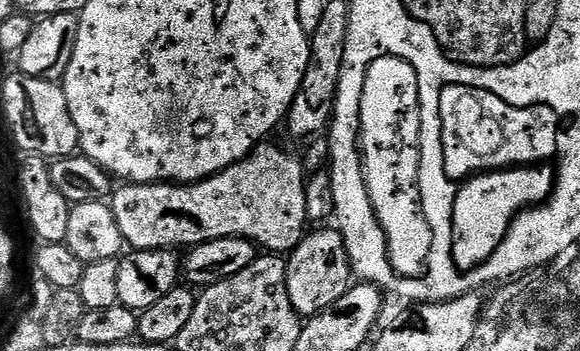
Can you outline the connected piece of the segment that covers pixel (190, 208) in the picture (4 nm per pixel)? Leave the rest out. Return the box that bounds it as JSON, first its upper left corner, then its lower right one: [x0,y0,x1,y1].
[108,144,308,252]

